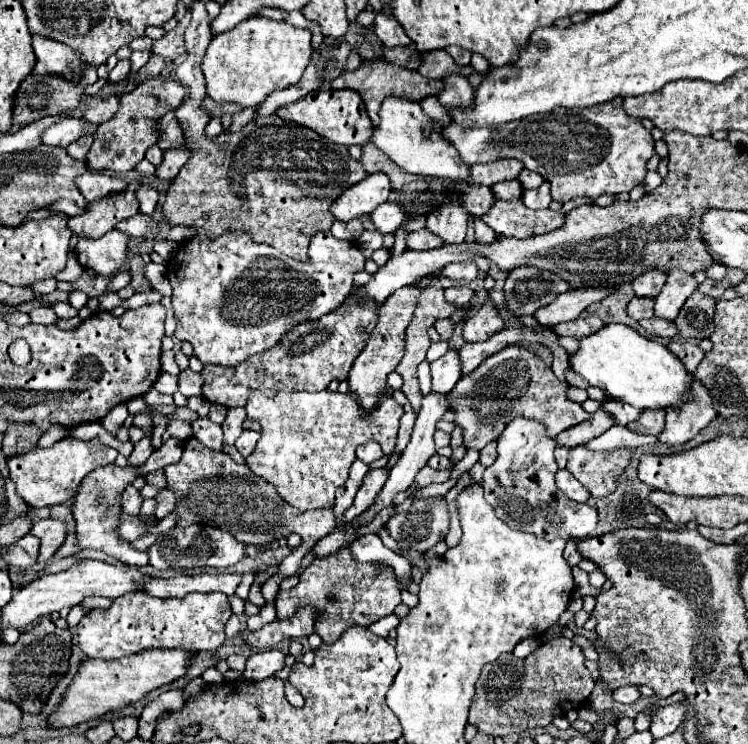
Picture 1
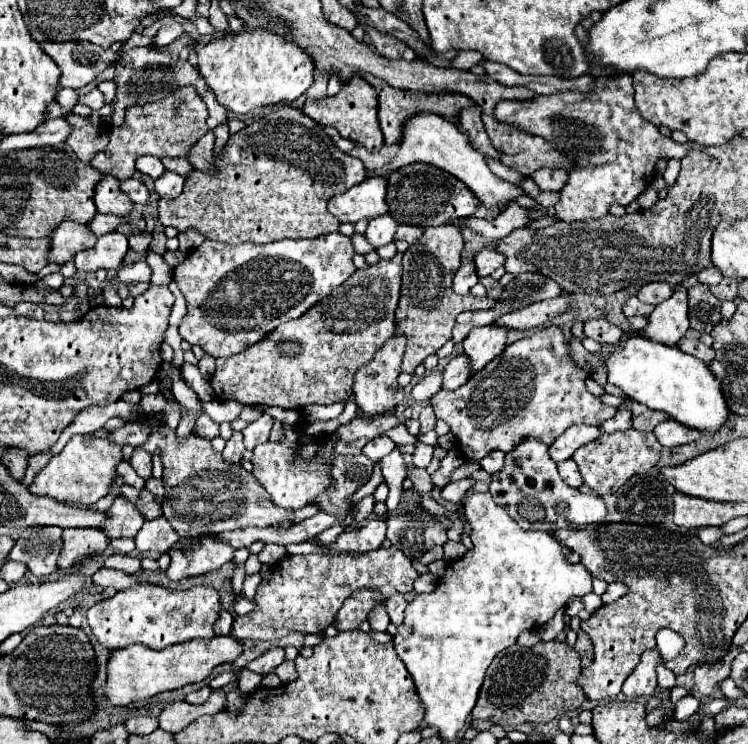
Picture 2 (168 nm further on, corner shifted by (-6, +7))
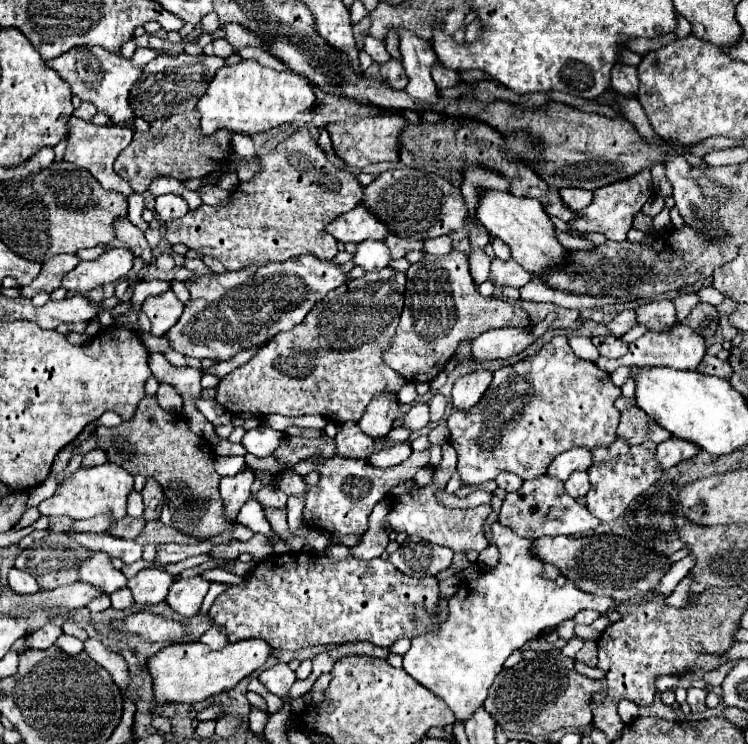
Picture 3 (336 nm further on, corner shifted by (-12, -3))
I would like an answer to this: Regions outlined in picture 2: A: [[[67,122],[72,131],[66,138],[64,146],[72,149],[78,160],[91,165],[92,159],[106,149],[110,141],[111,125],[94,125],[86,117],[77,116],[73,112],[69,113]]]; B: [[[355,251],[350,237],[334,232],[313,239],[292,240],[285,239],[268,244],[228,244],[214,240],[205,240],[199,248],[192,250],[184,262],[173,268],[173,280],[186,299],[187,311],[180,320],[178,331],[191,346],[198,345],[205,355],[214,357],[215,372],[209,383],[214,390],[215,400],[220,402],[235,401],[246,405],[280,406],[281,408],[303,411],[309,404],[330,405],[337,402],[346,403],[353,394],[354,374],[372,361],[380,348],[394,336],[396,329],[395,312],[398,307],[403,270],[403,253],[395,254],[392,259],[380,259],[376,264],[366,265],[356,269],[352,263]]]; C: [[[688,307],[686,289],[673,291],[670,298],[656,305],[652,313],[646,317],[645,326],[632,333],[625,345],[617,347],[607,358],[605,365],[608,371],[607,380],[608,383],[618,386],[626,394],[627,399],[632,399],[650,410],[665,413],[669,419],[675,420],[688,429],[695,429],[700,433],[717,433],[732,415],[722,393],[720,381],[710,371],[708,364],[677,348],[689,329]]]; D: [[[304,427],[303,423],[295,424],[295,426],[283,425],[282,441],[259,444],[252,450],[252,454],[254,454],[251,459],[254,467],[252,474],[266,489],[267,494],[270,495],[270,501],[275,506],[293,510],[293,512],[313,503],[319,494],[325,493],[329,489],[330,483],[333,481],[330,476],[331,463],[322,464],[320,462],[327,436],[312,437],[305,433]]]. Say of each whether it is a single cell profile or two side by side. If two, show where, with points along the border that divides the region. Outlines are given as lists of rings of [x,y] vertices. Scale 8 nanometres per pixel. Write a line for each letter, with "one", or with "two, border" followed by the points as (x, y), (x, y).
A: one
B: two, border (357, 269), (300, 317), (281, 322), (260, 340), (238, 353), (215, 359)
C: two, border (632, 333), (654, 341), (676, 347)
D: one

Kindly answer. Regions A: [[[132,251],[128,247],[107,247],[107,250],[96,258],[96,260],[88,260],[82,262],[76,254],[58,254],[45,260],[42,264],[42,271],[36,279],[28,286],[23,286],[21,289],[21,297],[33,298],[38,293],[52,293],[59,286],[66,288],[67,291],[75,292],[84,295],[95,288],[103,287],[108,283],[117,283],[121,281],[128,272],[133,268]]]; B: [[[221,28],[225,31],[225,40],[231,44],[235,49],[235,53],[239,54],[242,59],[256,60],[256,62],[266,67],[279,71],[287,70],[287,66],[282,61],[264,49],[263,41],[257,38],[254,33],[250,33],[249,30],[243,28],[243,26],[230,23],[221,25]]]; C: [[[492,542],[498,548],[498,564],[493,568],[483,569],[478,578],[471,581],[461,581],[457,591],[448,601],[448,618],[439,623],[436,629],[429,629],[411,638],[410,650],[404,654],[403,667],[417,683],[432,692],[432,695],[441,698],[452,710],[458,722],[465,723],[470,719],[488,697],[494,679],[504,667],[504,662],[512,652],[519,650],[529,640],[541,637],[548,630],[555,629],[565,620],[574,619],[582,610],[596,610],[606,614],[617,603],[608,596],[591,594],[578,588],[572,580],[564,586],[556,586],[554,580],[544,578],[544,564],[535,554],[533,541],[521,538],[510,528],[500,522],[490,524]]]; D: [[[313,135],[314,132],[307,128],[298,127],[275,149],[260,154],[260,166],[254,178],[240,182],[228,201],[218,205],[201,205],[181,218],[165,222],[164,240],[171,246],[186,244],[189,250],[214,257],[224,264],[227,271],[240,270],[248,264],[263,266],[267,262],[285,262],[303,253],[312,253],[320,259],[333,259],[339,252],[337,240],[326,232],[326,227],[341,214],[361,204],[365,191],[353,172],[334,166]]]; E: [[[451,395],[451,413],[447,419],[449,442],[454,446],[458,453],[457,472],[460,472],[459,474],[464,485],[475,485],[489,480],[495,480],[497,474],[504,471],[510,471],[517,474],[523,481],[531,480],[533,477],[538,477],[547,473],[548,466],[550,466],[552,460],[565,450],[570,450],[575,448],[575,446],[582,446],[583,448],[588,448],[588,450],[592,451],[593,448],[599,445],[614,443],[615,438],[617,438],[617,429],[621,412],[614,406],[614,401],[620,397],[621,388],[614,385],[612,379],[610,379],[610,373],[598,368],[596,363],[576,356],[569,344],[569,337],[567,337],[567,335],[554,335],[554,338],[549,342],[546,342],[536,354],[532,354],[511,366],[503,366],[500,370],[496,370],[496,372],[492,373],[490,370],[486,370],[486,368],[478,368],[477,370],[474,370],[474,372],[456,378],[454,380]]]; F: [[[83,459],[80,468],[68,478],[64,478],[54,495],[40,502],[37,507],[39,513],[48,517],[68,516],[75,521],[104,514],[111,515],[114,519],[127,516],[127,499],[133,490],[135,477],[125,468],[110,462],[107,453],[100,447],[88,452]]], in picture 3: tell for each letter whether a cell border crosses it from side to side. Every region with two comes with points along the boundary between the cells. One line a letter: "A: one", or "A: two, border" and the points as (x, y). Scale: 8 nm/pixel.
A: two, border (80, 260), (61, 280), (61, 285)
B: two, border (235, 49), (245, 45), (256, 45), (263, 49)
C: one
D: one
E: two, border (493, 373), (492, 379), (485, 391), (474, 404), (466, 409), (450, 408)
F: two, border (108, 461), (97, 465), (80, 465)

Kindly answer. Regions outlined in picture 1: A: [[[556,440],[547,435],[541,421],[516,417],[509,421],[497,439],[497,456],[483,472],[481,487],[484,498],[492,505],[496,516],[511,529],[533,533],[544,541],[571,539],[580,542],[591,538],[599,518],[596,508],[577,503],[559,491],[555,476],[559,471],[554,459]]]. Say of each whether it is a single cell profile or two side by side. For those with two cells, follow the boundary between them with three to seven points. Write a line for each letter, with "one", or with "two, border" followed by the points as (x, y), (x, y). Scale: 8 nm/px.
A: one

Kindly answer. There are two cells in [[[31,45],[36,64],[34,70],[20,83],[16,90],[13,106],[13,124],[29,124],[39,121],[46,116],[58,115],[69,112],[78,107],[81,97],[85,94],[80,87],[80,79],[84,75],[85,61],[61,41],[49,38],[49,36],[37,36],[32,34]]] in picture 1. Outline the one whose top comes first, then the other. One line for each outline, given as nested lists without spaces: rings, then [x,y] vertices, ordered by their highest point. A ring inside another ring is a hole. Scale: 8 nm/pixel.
[[[32,34],[31,45],[36,57],[33,72],[37,76],[61,76],[65,80],[83,77],[85,61],[68,45],[37,34]]]
[[[31,72],[16,90],[13,124],[29,124],[46,116],[69,112],[78,107],[85,94],[80,79],[65,80],[61,76],[37,76]]]

